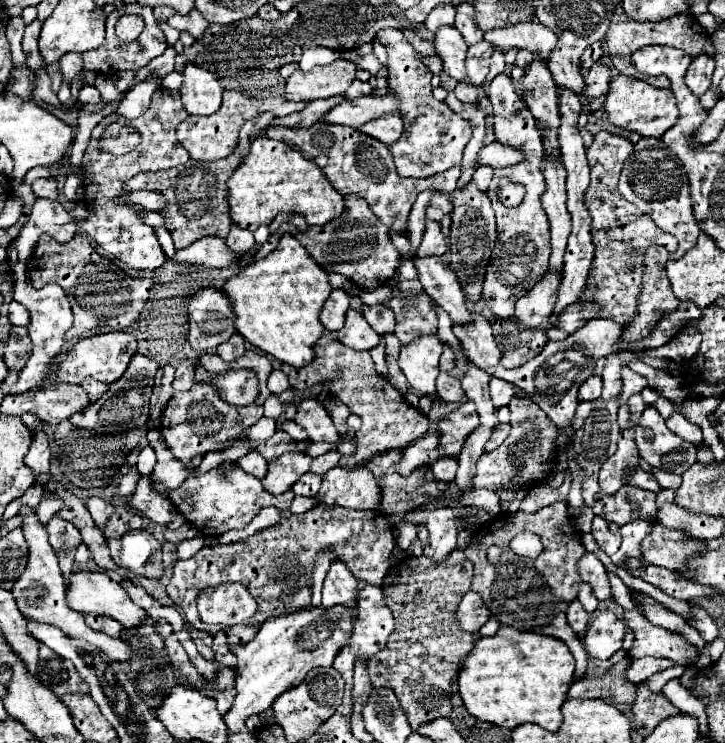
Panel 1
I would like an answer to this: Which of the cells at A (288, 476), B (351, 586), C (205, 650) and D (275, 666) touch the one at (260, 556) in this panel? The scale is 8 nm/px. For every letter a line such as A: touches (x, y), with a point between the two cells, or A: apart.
A: apart
B: touches (348, 569)
C: touches (206, 632)
D: touches (266, 621)

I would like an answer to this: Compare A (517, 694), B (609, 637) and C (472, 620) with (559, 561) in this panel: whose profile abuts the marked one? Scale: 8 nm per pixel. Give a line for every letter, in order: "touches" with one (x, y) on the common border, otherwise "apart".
A: touches (551, 636)
B: touches (584, 648)
C: touches (482, 601)

